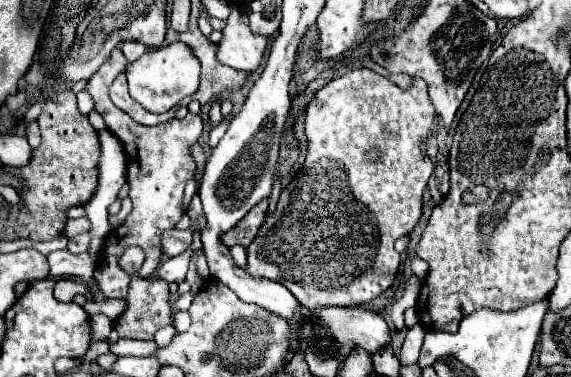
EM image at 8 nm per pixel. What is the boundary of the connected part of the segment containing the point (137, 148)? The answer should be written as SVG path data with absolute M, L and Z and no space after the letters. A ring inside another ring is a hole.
M115 49L111 57L99 67L99 71L87 83L87 91L95 99L95 109L103 115L107 129L115 137L119 137L127 153L127 183L131 185L129 197L133 201L133 211L129 213L125 223L117 227L113 235L107 237L107 243L103 247L103 261L97 267L99 271L95 271L95 279L103 289L103 293L107 297L117 297L117 299L123 299L127 295L127 287L131 281L131 275L123 273L119 265L119 259L129 245L139 245L145 251L145 261L137 271L139 277L149 277L157 269L161 261L159 235L165 229L175 227L183 217L181 201L183 201L185 181L193 177L197 169L191 155L191 145L195 145L195 141L201 137L203 131L203 119L199 114L188 114L186 118L179 120L174 118L157 127L143 127L135 123L127 113L119 111L109 99L109 87L115 81L115 77L123 73L123 67L127 67L127 63L129 61L121 53L121 49Z

